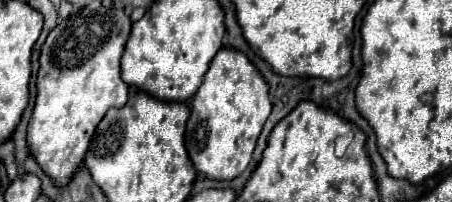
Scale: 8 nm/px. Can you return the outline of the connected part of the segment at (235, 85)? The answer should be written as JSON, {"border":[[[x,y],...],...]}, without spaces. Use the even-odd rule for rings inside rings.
{"border":[[[218,50],[200,90],[192,98],[186,124],[186,150],[196,172],[210,180],[234,180],[240,176],[252,160],[256,140],[270,110],[268,84],[256,66],[240,50]]]}

